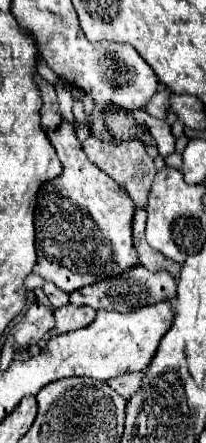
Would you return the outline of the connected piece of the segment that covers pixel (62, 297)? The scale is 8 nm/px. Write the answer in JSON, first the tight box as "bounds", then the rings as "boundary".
{"bounds":[43,282,69,308],"boundary":[[[47,282],[47,284],[43,286],[43,290],[45,290],[45,294],[47,294],[47,298],[49,298],[49,302],[51,302],[53,308],[59,308],[59,306],[69,304],[69,296],[67,296],[65,292],[61,292],[55,284]]]}

